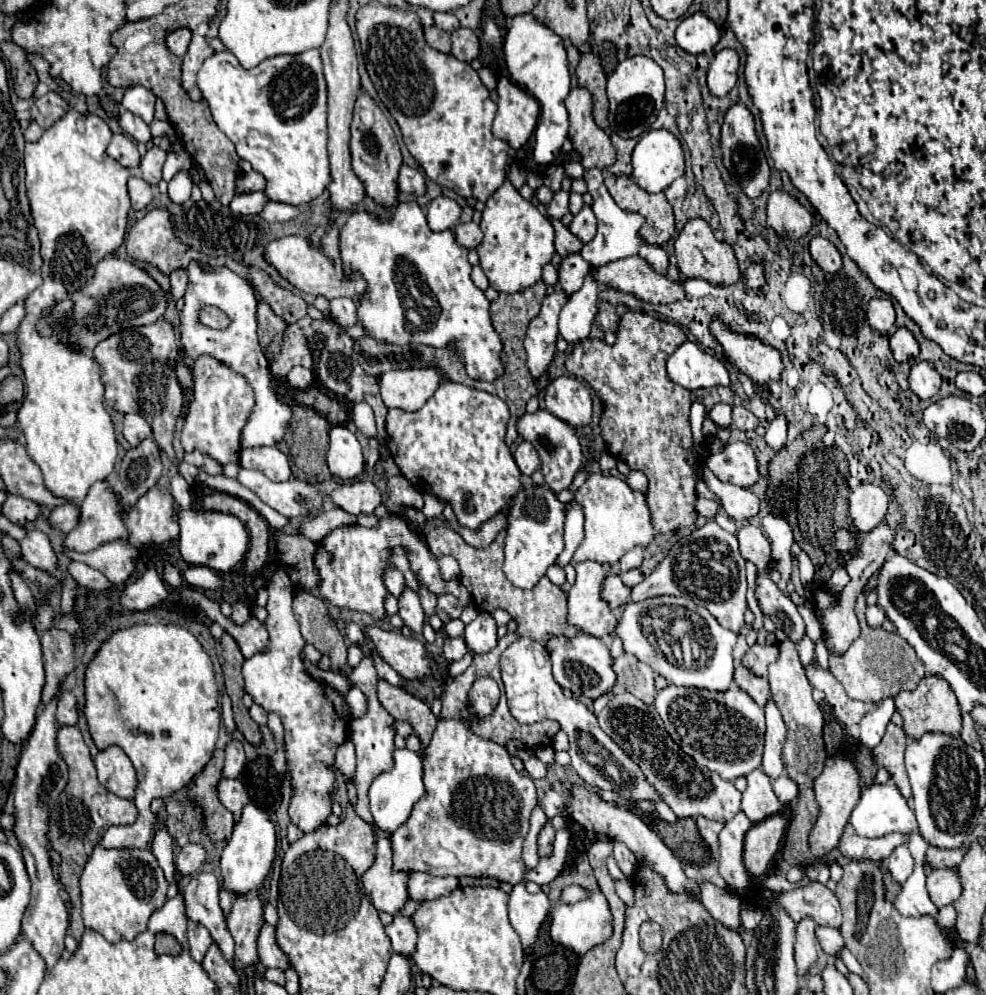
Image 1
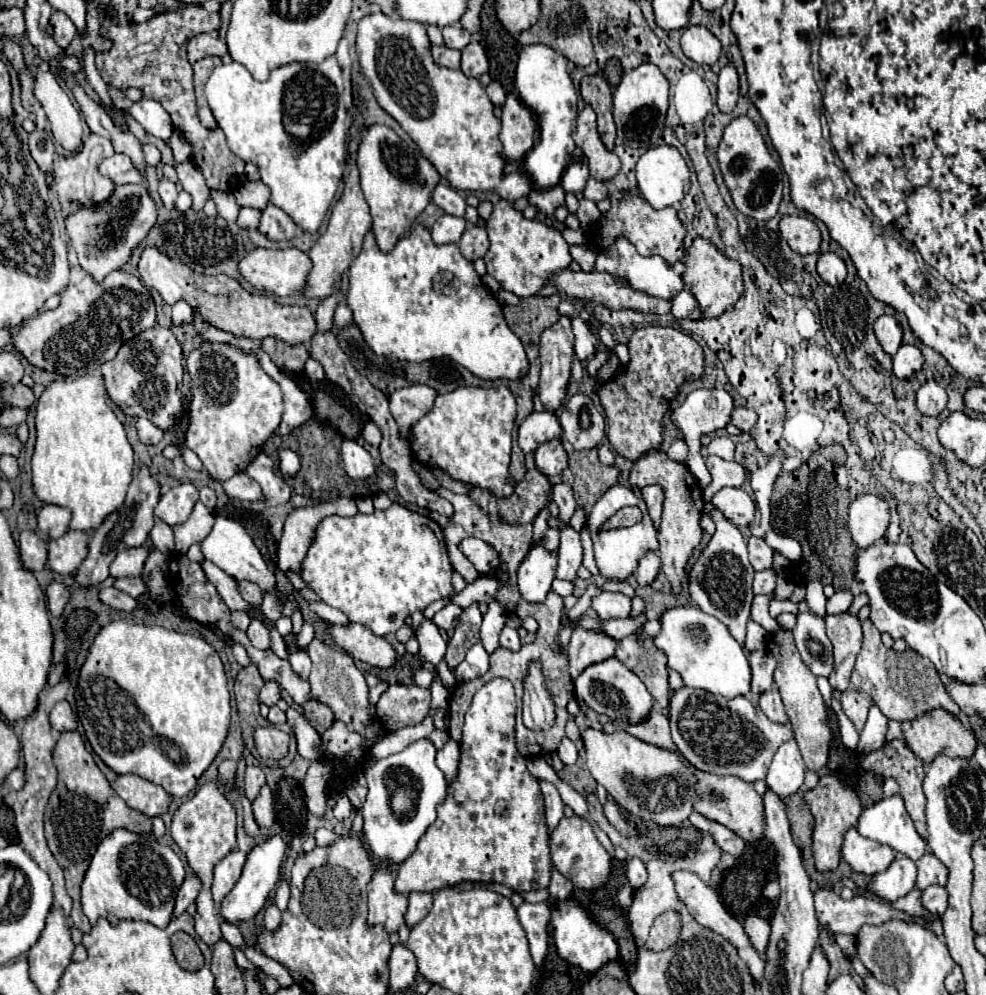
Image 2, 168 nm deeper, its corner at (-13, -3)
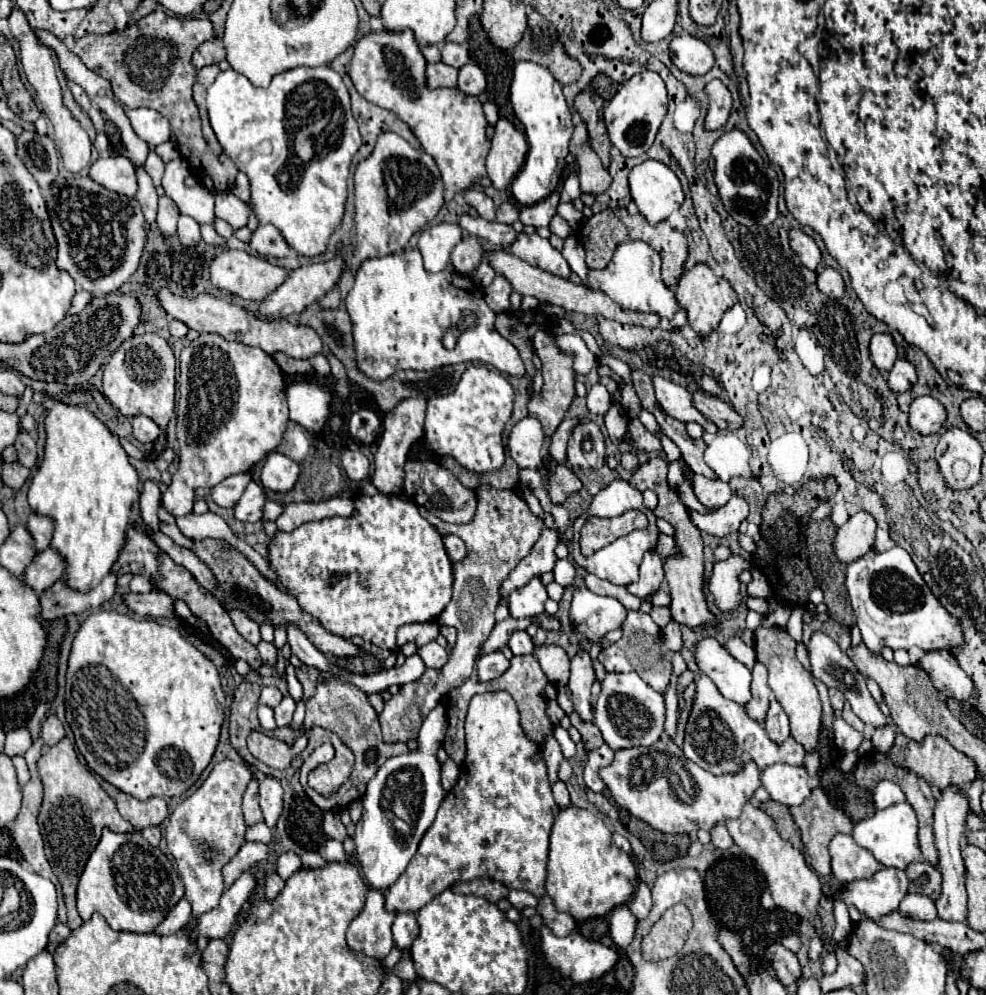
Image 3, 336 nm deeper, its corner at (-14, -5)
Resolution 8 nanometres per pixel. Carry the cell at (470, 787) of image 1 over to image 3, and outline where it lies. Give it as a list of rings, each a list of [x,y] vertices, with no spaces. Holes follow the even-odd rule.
[[[507,691],[475,695],[469,705],[465,719],[467,733],[467,757],[461,765],[461,775],[455,787],[445,795],[443,805],[437,811],[433,825],[427,829],[419,843],[415,859],[411,859],[407,871],[387,889],[385,907],[387,911],[419,911],[435,895],[449,889],[453,883],[467,883],[475,879],[497,879],[509,889],[527,889],[535,897],[545,895],[547,879],[547,855],[549,855],[549,833],[559,813],[553,801],[551,785],[545,771],[541,751],[529,741],[519,725],[519,711],[515,699]]]

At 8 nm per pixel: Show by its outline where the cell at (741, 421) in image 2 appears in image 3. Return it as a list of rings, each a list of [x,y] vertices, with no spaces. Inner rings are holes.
[[[695,391],[693,393],[693,403],[695,407],[707,417],[711,419],[719,429],[729,429],[729,431],[735,431],[739,427],[743,427],[743,417],[725,401],[713,397],[713,395],[707,395],[703,391]]]

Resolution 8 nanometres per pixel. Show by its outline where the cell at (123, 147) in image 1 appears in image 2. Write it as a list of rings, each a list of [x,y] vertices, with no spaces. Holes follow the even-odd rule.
[[[116,153],[108,159],[104,159],[98,167],[98,171],[108,177],[110,181],[114,181],[116,185],[126,185],[126,183],[142,183],[142,177],[138,177],[138,171],[134,169],[134,165],[130,165],[130,157]]]

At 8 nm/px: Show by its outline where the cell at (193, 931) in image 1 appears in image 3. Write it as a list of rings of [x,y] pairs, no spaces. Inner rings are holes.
[[[221,761],[213,767],[205,783],[185,801],[181,801],[169,817],[165,829],[167,849],[177,861],[181,881],[185,885],[185,897],[193,905],[193,919],[217,907],[223,895],[223,877],[221,867],[237,855],[239,847],[245,841],[245,821],[241,811],[243,793],[253,773],[245,763]]]

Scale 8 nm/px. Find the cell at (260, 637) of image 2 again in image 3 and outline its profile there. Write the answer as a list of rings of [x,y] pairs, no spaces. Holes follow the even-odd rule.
[[[261,641],[257,645],[257,651],[263,659],[263,663],[269,663],[269,665],[275,665],[275,645],[273,643],[267,643],[267,641]]]

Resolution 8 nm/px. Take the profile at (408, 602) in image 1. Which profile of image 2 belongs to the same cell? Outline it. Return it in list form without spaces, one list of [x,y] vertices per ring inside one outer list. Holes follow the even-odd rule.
[[[426,619],[418,633],[416,633],[416,639],[420,643],[420,651],[418,651],[418,657],[422,661],[428,661],[432,665],[438,665],[444,657],[444,651],[446,651],[446,641],[442,639],[442,635],[438,633],[438,627]]]

